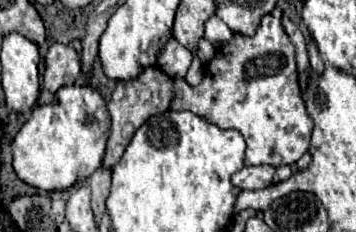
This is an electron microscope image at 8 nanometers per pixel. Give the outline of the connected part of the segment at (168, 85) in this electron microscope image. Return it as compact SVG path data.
M144 68L134 80L118 82L118 86L112 94L112 100L108 104L108 110L112 116L112 132L110 132L110 140L108 140L108 148L106 148L106 156L102 160L102 166L104 168L116 166L118 160L122 158L126 146L130 144L134 132L150 116L166 112L170 108L170 100L172 100L172 78L162 74L158 68Z

